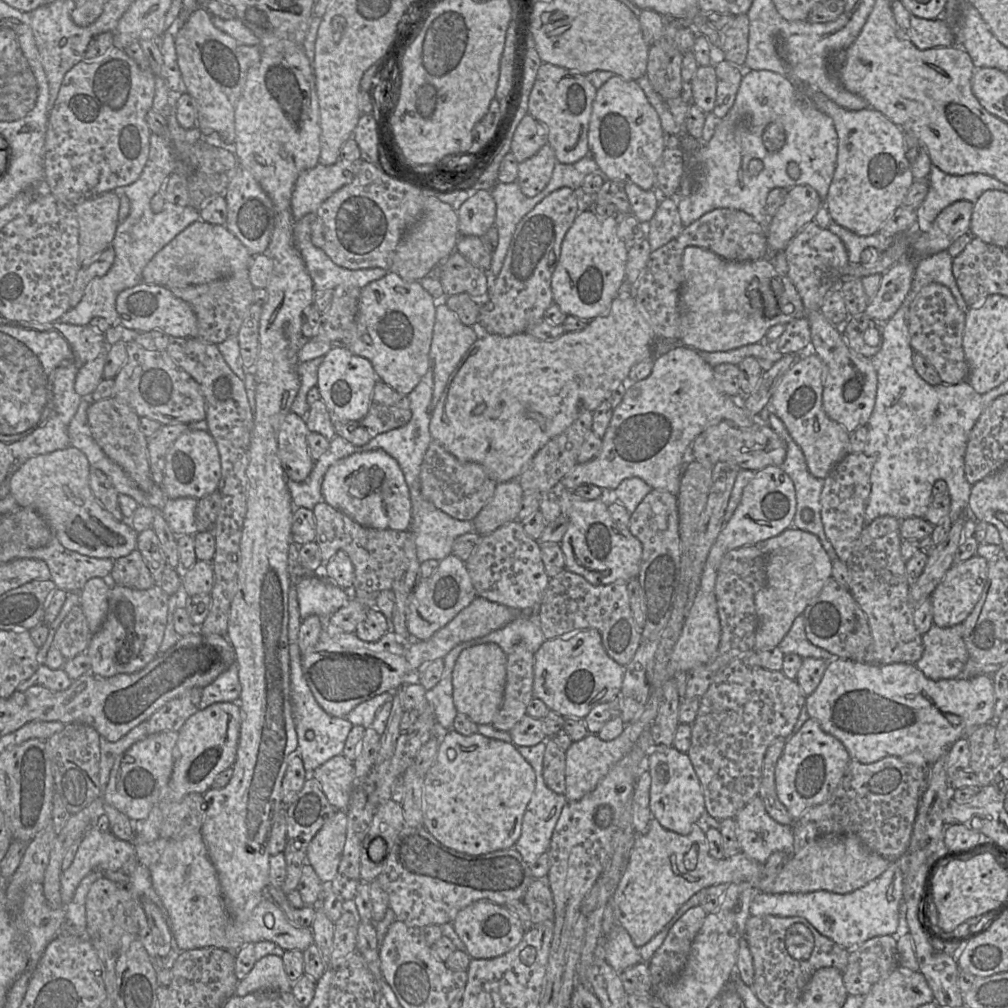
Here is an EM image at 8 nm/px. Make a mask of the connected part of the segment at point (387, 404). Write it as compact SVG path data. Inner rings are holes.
M381 380L374 386L367 414L357 421L332 418L335 432L355 446L363 446L380 433L405 426L412 413L409 400Z

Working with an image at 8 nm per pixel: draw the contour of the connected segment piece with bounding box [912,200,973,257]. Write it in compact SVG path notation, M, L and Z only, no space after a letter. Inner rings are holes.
M965 200L956 201L944 208L930 229L914 241L912 254L924 257L947 251L958 235L969 230L972 210L973 204Z

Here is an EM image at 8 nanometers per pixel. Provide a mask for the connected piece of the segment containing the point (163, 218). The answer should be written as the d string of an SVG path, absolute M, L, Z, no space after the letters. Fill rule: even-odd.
M152 133L148 160L140 177L128 186L111 191L126 195L130 201L129 215L118 224L110 246L115 251L115 259L111 268L104 276L92 280L79 303L57 321L86 326L94 317L102 317L111 325L118 323L116 299L119 293L142 283L142 272L149 261L179 233L194 222L200 221L198 211L191 205L176 206L166 203L159 213L154 213L151 209L152 197L161 192L166 180L175 170L176 159L172 147L166 139Z

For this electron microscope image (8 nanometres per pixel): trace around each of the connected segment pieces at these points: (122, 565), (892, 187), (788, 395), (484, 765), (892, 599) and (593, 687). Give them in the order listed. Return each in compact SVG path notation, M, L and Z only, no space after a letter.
M138 550L114 560L108 579L111 580L111 585L136 590L146 590L156 584Z
M794 84L799 93L804 93L817 110L831 117L837 132L838 152L835 172L823 201L831 218L860 236L879 232L885 221L903 205L914 182L901 129L875 109L850 111L838 106L809 85Z
M816 355L803 356L784 374L771 397L771 413L785 425L789 435L801 448L809 472L825 479L849 452L849 433L831 420L823 409L823 362Z
M453 729L447 731L423 782L423 826L442 845L471 856L513 848L521 835L523 816L536 781L532 766L515 746L479 733L463 736Z
M881 516L866 525L847 565L849 592L866 614L872 642L862 662L867 664L915 664L923 655L922 634L914 624L914 607L910 603L910 584L906 561L901 554L900 520Z
M586 629L568 636L546 639L534 654L533 670L533 697L540 699L550 711L563 718L580 720L583 720L595 706L618 697L624 677L624 667L608 656L596 629Z

